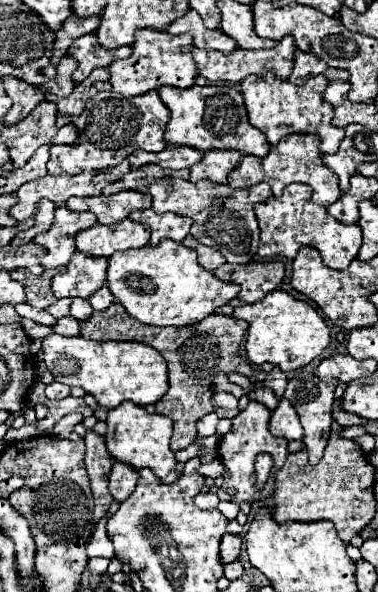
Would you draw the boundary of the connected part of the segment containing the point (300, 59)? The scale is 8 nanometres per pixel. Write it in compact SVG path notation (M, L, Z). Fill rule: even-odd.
M297 51L295 53L295 67L293 67L293 75L289 77L289 83L301 85L315 75L325 75L329 81L333 81L333 67L329 67L325 61L321 61L319 57L315 57L311 53Z

